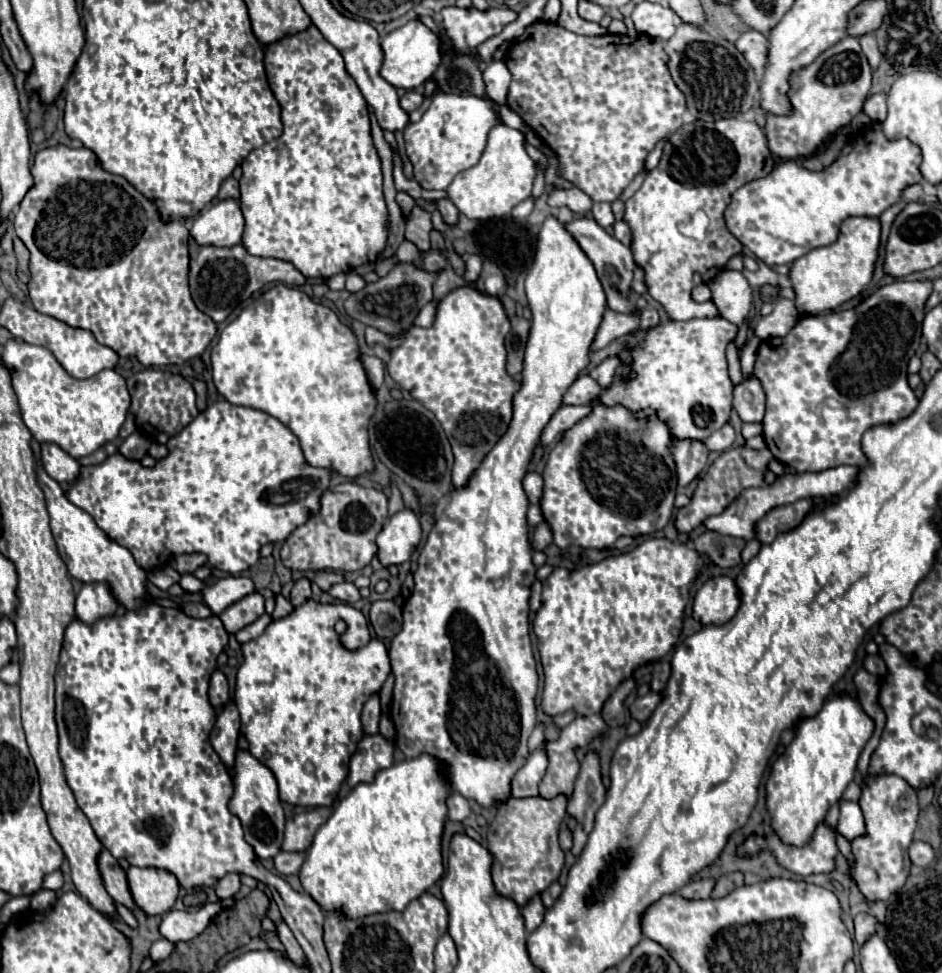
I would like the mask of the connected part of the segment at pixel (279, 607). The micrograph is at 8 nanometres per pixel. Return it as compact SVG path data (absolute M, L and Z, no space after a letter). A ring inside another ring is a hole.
M275 594L275 612L273 612L273 618L287 616L291 610L293 610L293 604L283 594Z

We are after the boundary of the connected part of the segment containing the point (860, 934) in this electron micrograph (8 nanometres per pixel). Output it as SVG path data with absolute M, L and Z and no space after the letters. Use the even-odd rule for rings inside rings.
M857 914L855 916L855 940L859 942L859 944L863 944L871 934L875 934L875 918L873 918L873 924L871 924L871 918L873 916L869 916L869 914Z

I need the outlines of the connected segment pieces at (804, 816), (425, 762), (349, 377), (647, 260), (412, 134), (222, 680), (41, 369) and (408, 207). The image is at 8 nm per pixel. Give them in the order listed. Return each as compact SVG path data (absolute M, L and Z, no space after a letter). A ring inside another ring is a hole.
M837 696L809 720L801 722L795 740L773 764L765 784L767 816L785 844L805 846L811 842L827 810L841 800L843 790L853 780L859 754L873 734L873 720L851 696Z
M429 754L397 762L377 772L373 782L357 784L347 798L335 806L329 820L317 830L299 870L301 886L325 914L341 912L347 920L377 912L405 910L411 900L419 898L443 876L441 834L447 818L447 794L449 786L443 780L443 766Z
M277 284L271 290L267 290L263 296L259 296L251 308L245 308L237 320L229 322L227 328L221 332L219 342L215 344L213 352L211 352L211 366L213 366L213 382L219 390L221 396L225 396L231 404L239 404L239 406L247 406L247 408L257 408L263 410L271 416L275 416L277 420L281 420L301 442L301 450L305 454L305 460L309 466L315 468L327 468L333 470L345 478L359 478L367 472L375 470L375 462L373 462L373 452L369 446L369 434L367 434L367 426L369 420L377 408L377 396L373 392L373 386L369 384L367 372L361 364L361 352L359 352L359 344L357 344L357 336L353 334L353 330L349 326L345 326L343 322L339 322L337 314L323 306L323 304L315 304L307 294L303 294L297 288L287 288L285 284Z
M737 118L717 122L695 120L683 124L669 138L659 166L647 174L643 186L625 202L623 220L631 228L633 258L645 272L647 292L661 302L671 320L719 316L715 304L695 304L691 290L713 280L727 260L741 252L741 242L725 226L723 210L739 186L767 174L769 156L765 134L755 122ZM699 210L705 210L709 216L703 240L679 232L679 224L689 222Z
M437 94L423 114L423 118L405 128L405 148L413 164L413 178L425 190L445 190L451 180L475 166L487 144L489 130L497 124L493 100L481 100L477 96Z
M215 670L213 676L211 676L209 700L211 700L211 704L215 708L229 702L229 682L227 682L227 678L225 678L225 674L221 670Z
M13 338L3 346L3 362L11 372L21 418L37 442L59 444L69 456L81 458L117 438L131 398L123 376L115 370L103 370L93 378L77 380L57 364L47 348Z
M399 192L399 194L397 194L397 204L401 206L403 216L405 216L405 218L409 218L409 216L411 216L411 210L413 210L413 206L415 206L415 200L413 200L409 194Z

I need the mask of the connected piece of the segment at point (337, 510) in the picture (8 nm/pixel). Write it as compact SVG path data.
M343 482L321 496L321 508L283 542L281 560L291 570L355 572L365 568L375 552L375 538L387 520L387 498L381 490Z

